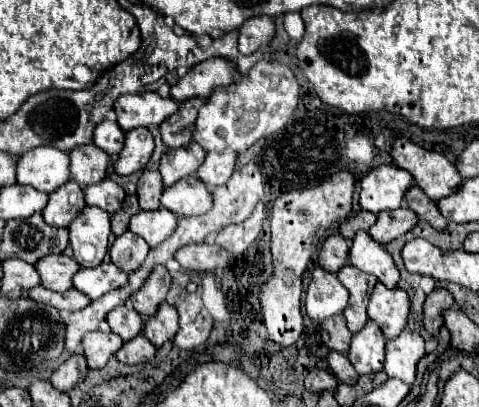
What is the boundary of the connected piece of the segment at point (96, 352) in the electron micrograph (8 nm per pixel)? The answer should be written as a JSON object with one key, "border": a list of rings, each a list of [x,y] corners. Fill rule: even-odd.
{"border":[[[96,330],[96,332],[88,332],[82,338],[82,348],[84,348],[84,358],[88,362],[88,368],[94,370],[106,366],[106,360],[114,354],[114,350],[122,348],[122,340],[114,332],[104,334]]]}

